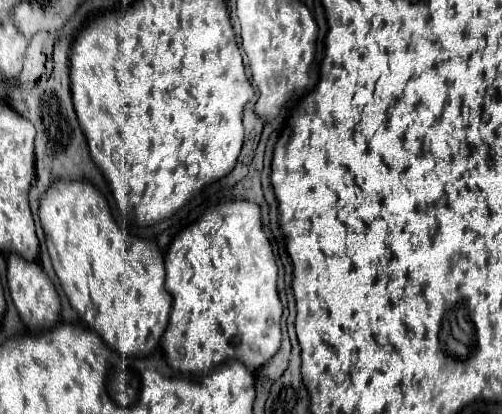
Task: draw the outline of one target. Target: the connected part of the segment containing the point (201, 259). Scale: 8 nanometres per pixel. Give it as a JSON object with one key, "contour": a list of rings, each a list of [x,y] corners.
{"contour":[[[246,199],[224,203],[212,215],[200,217],[194,225],[174,237],[166,253],[166,291],[172,295],[172,313],[162,337],[162,349],[170,367],[178,373],[212,371],[228,359],[244,359],[252,369],[270,361],[280,349],[282,305],[276,291],[278,267],[272,245],[262,231],[260,207]]]}

